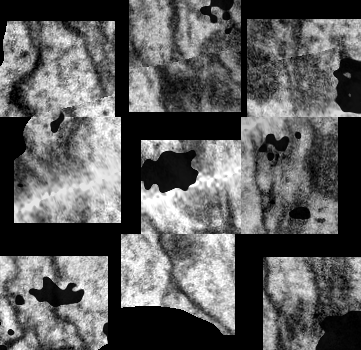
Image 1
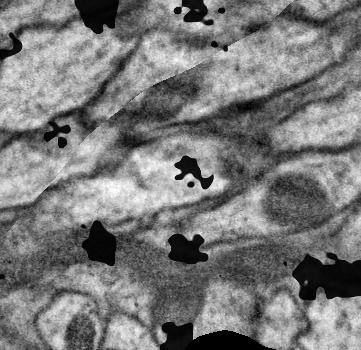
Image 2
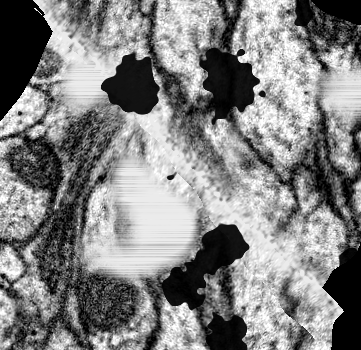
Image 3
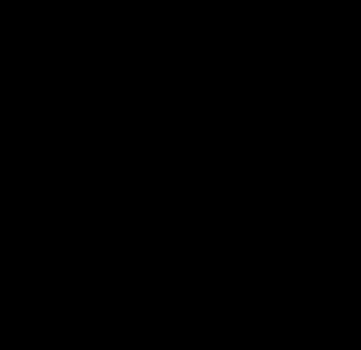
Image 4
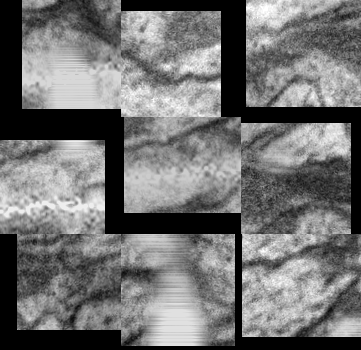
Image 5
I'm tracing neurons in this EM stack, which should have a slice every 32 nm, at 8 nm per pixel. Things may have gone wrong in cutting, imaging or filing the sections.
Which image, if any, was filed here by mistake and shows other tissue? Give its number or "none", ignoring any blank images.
none

